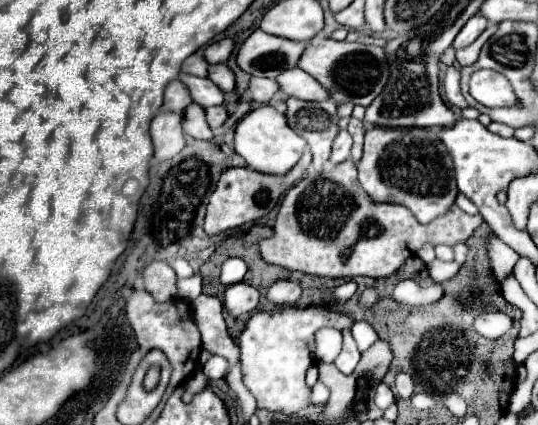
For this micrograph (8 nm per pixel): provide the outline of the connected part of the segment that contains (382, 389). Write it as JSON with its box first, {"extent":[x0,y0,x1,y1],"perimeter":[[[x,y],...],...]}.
{"extent":[375,383,395,409],"perimeter":[[[379,383],[379,385],[377,385],[377,393],[375,393],[375,405],[377,405],[379,409],[387,409],[393,401],[395,401],[395,397],[393,397],[389,385],[387,385],[387,383]]]}

